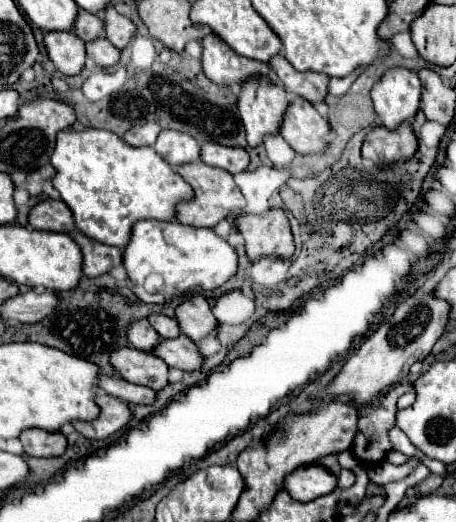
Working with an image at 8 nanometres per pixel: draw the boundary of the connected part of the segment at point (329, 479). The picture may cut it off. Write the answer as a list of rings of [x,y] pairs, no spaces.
[[[303,465],[285,477],[283,489],[301,503],[329,495],[337,489],[337,477],[323,465]]]

